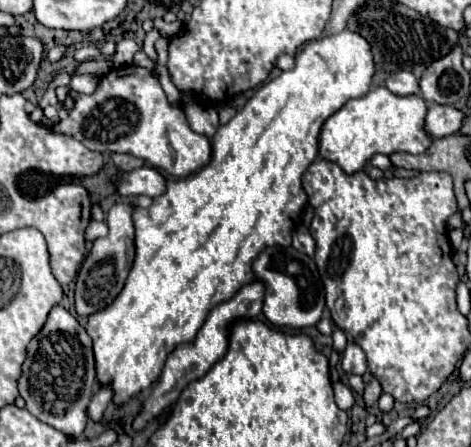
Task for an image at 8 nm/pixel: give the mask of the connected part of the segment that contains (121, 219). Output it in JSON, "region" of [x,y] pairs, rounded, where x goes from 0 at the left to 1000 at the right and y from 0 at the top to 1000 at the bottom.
{"region":[[[265,452],[244,456],[223,488],[223,497],[231,506],[231,523],[223,532],[206,532],[197,541],[193,564],[176,582],[168,622],[159,635],[159,694],[168,707],[193,707],[193,702],[227,689],[248,667],[248,658],[261,649],[270,613],[278,604],[282,532],[287,532],[278,479],[282,479],[282,456],[265,456]]]}

